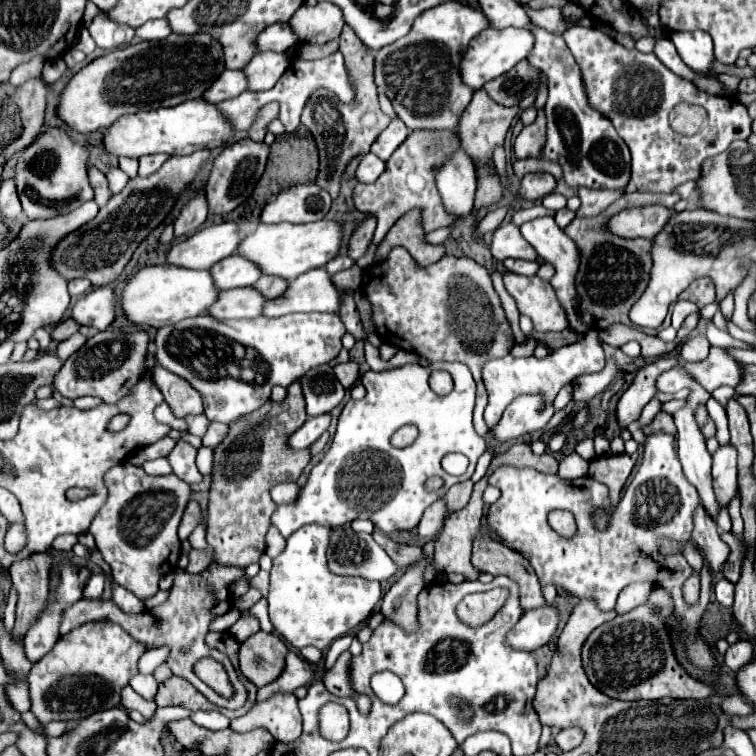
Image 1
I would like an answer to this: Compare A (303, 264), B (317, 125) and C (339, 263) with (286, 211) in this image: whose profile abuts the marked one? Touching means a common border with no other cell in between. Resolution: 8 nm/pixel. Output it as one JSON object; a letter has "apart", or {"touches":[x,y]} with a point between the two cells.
{"A":{"touches":[290,222]},"B":{"touches":[324,190]},"C":"apart"}

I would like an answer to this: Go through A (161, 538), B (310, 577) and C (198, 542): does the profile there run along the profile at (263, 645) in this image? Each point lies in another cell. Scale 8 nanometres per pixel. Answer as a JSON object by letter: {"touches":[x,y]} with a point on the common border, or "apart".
{"A":"apart","B":{"touches":[282,639]},"C":"apart"}

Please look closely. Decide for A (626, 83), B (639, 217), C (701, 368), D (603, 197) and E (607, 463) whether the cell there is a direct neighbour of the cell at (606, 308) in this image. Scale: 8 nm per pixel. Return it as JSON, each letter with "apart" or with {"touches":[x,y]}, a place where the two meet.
{"A":{"touches":[650,191]},"B":{"touches":[626,208]},"C":"apart","D":{"touches":[603,209]},"E":"apart"}

